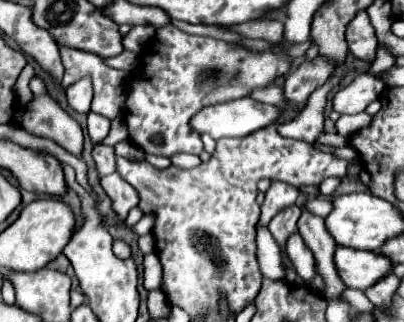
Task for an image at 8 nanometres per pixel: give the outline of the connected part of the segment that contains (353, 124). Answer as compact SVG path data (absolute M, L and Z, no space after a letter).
M361 112L361 114L353 114L353 116L341 116L339 120L337 120L337 124L335 124L335 128L337 128L337 132L341 134L341 136L349 136L349 134L353 134L355 130L359 130L359 128L363 128L363 126L367 126L369 124L369 120L371 120L371 116L367 114L367 112Z

